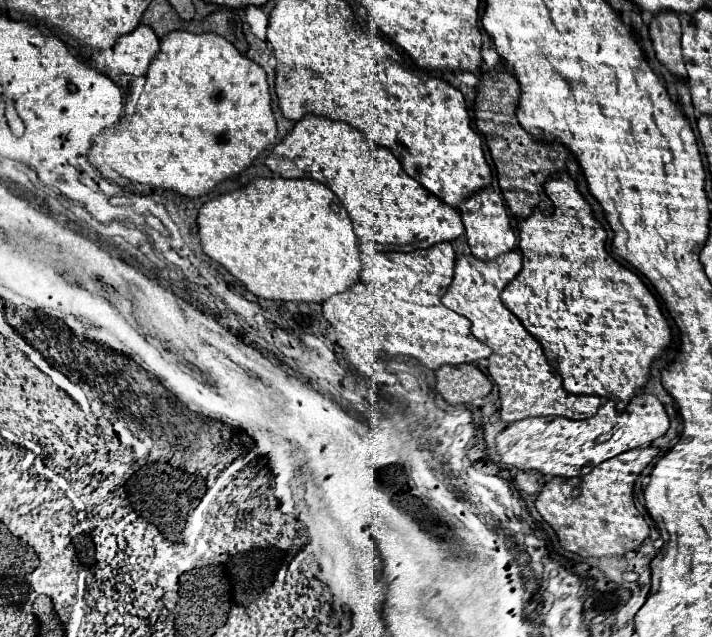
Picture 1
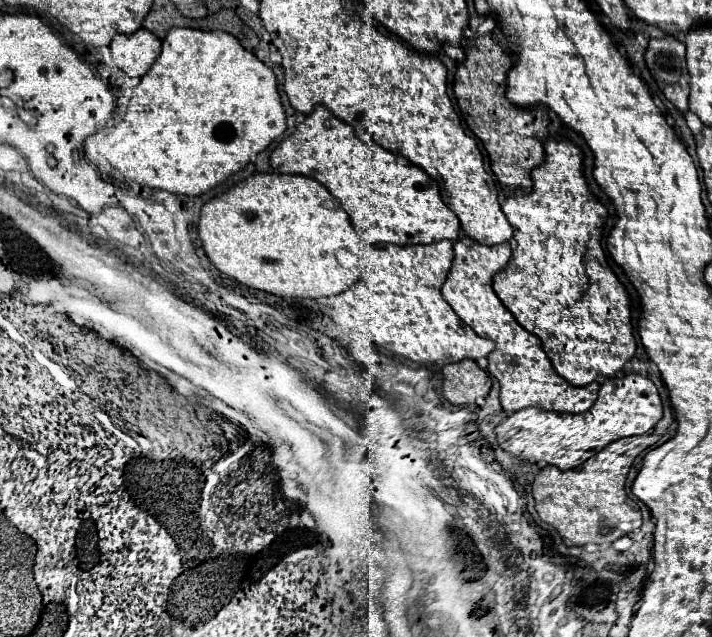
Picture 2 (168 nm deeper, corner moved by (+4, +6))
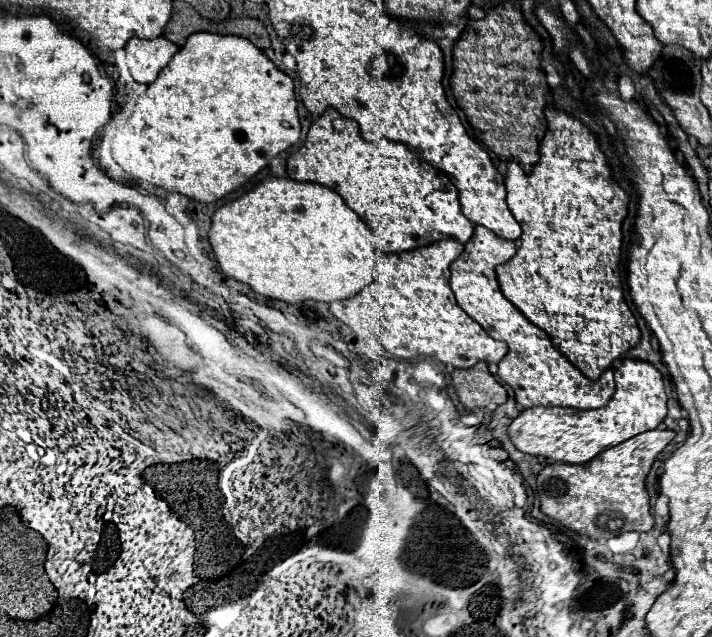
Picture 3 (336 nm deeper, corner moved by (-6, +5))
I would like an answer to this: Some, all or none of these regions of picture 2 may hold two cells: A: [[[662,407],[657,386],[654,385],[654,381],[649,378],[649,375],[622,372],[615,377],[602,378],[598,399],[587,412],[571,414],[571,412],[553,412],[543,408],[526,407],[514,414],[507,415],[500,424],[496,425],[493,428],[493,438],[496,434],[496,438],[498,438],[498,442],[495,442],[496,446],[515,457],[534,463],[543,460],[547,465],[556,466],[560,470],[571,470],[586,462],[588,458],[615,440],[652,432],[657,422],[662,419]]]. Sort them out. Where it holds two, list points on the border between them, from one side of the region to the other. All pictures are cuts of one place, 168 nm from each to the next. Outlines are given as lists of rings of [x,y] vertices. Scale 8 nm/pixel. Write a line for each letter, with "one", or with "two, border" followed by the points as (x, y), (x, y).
A: one

